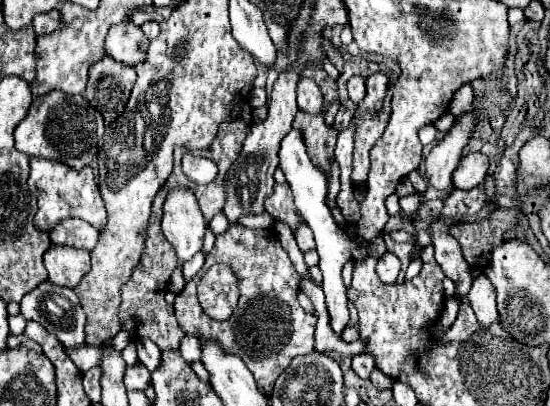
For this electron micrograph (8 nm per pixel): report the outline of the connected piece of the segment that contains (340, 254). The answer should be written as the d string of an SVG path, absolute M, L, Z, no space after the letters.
M293 128L281 142L281 150L279 150L279 168L285 172L285 178L291 186L293 198L295 198L295 208L299 210L299 214L303 216L303 220L309 224L309 228L313 230L315 242L317 242L317 252L319 252L319 268L323 272L323 284L321 288L327 299L326 306L329 310L330 324L333 332L341 338L343 330L349 324L349 310L347 300L347 289L343 286L343 278L341 278L341 268L347 264L347 260L351 258L351 238L345 234L343 228L339 228L331 216L331 210L325 204L325 196L327 196L327 178L325 174L313 166L313 162L309 162L307 150L305 150L305 140L301 138L301 132L297 128Z

